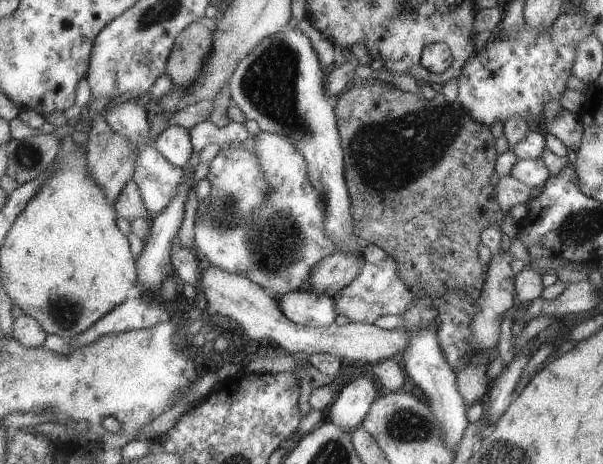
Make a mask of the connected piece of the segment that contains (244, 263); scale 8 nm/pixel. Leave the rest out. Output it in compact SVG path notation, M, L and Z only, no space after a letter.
M260 131L254 136L255 153L260 157L265 177L271 182L272 188L268 200L256 209L249 222L222 228L217 219L209 212L203 212L195 220L195 242L197 252L202 252L209 261L234 274L241 274L257 282L262 288L281 299L288 293L307 291L310 289L310 277L314 267L327 258L327 247L331 247L330 233L325 227L326 211L321 194L314 188L309 175L309 162L303 152L290 137L268 131Z

